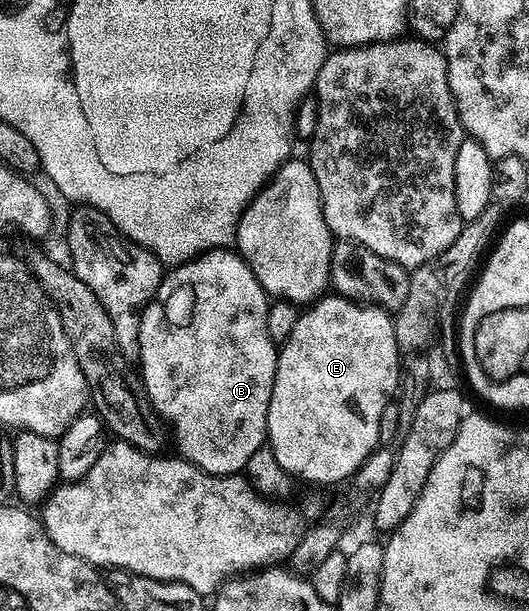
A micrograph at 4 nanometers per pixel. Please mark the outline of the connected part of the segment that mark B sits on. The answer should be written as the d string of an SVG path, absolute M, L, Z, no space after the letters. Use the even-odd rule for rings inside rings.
M234 249L208 250L200 254L192 262L184 262L183 265L168 269L163 275L163 282L141 316L141 332L139 333L138 369L141 371L143 387L147 389L147 395L155 410L161 415L164 422L173 431L173 436L179 440L178 450L182 457L192 462L194 466L204 470L206 474L239 474L246 471L249 464L249 456L257 452L267 442L267 417L269 416L269 400L273 396L273 380L277 372L277 360L279 351L277 343L269 336L267 327L267 307L269 296L261 288L257 276L248 268L244 258L240 258Z

